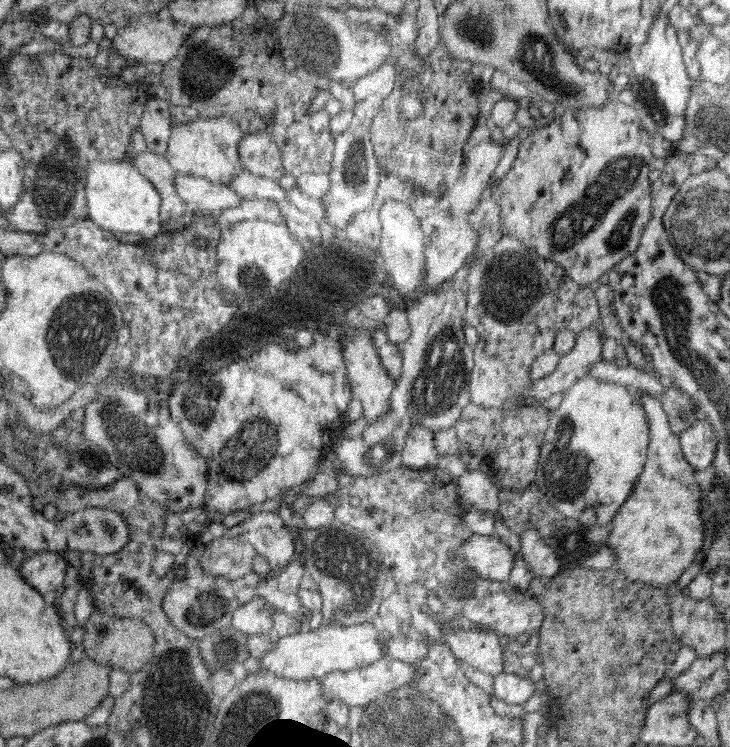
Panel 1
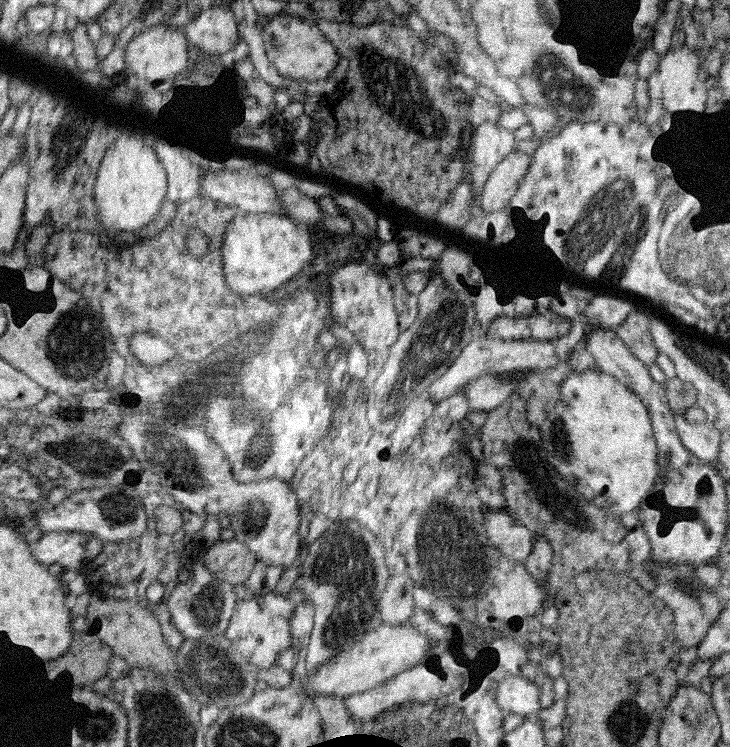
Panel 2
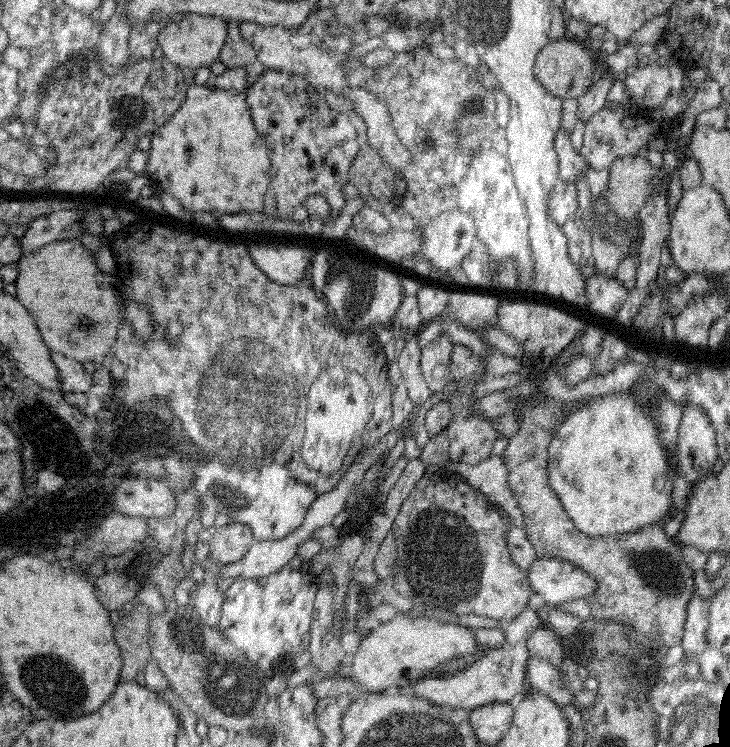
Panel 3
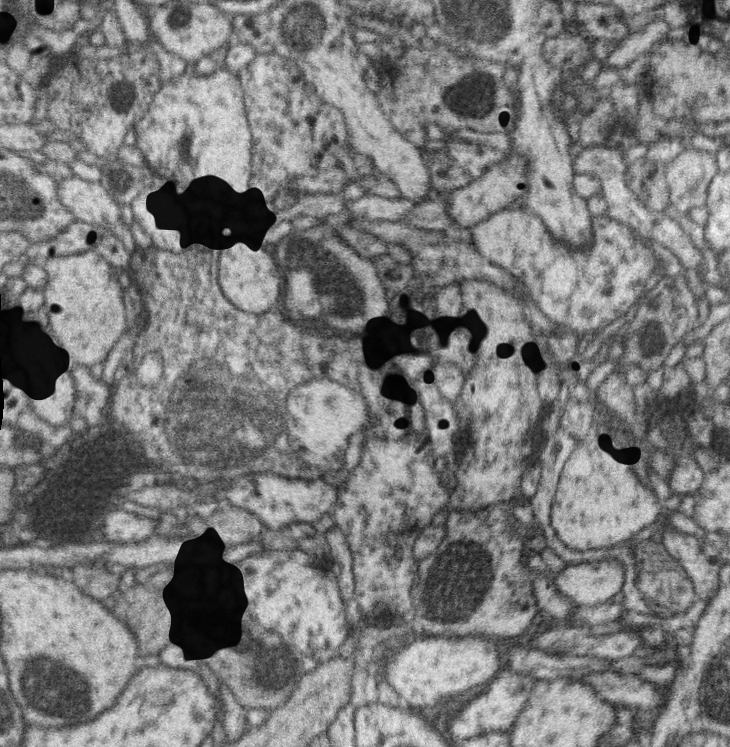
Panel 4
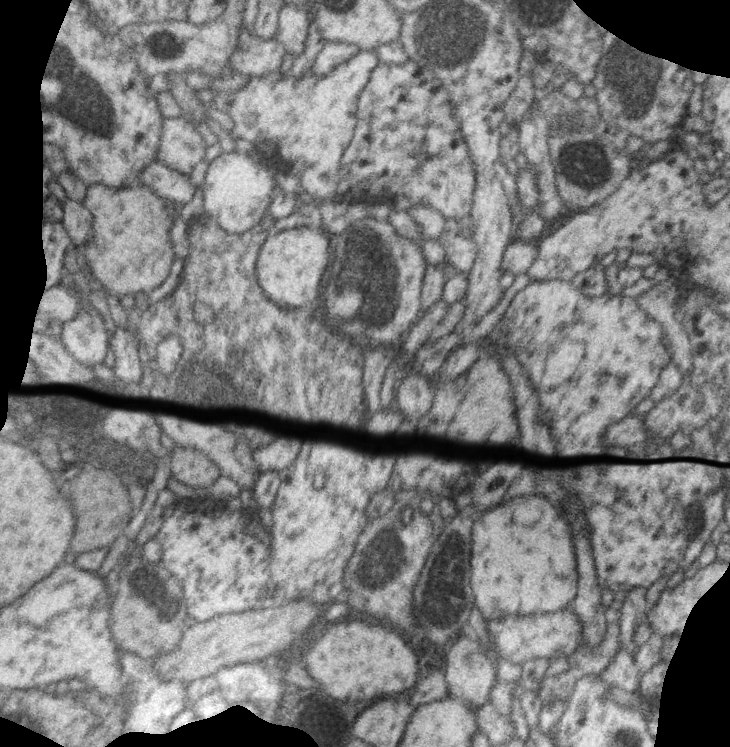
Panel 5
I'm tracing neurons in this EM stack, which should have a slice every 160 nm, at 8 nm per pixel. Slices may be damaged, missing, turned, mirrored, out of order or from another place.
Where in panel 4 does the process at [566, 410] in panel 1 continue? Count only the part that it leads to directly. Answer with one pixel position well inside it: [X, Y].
[599, 502]

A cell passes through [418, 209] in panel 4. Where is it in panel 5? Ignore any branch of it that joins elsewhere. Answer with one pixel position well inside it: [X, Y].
[521, 255]

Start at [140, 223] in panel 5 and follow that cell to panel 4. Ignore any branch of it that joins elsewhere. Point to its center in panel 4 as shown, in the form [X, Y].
[87, 304]

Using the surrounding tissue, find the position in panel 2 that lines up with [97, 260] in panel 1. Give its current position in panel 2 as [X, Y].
[79, 271]

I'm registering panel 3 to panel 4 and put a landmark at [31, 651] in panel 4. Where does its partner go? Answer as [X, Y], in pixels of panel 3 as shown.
[46, 653]

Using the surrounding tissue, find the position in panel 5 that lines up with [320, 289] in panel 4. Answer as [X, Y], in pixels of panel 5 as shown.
[362, 298]

